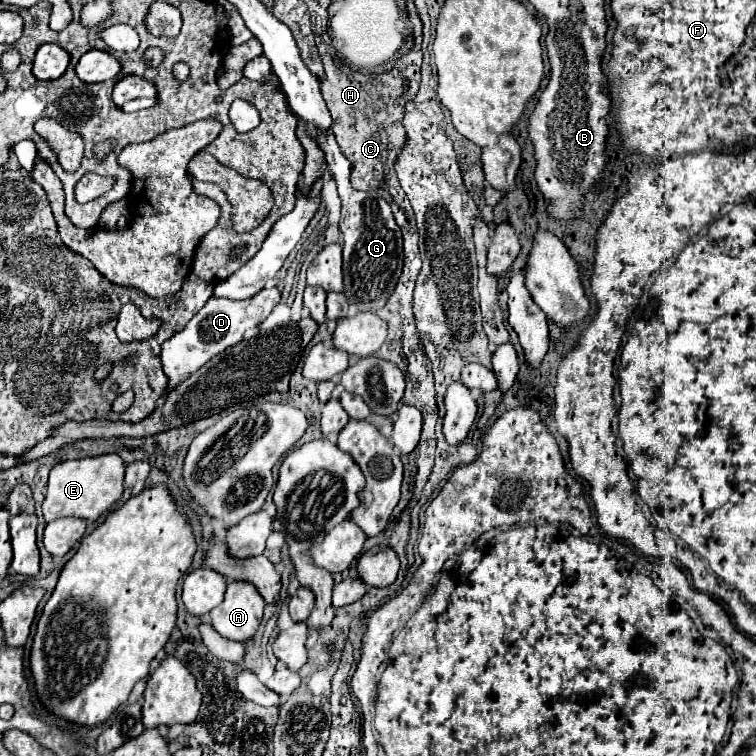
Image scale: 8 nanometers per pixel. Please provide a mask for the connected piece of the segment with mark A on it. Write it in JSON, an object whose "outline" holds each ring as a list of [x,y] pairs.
{"outline":[[[229,581],[225,599],[209,617],[217,633],[233,641],[247,641],[259,629],[265,601],[259,597],[255,585],[247,581]]]}

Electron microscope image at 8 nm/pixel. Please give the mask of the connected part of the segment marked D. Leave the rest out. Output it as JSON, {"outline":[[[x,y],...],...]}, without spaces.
{"outline":[[[267,285],[265,289],[261,289],[255,297],[251,297],[247,301],[211,297],[205,303],[205,307],[199,309],[197,315],[187,323],[187,327],[183,331],[175,333],[171,339],[167,339],[161,345],[161,363],[163,363],[163,371],[169,377],[169,391],[177,383],[181,383],[187,375],[197,371],[199,365],[205,365],[217,353],[239,343],[243,339],[243,333],[247,329],[257,327],[261,321],[265,321],[279,301],[281,301],[281,291],[277,285]]]}

